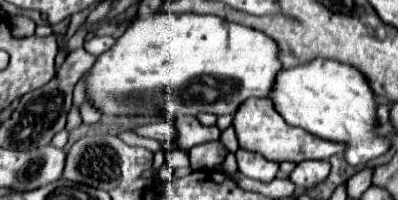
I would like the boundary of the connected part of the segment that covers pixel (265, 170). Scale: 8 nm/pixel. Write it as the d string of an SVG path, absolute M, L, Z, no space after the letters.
M239 148L235 152L235 156L237 156L239 172L243 172L245 176L255 178L259 182L271 182L279 172L277 162L271 162L271 160L263 158L261 154L257 154L257 152L247 152L247 150Z

